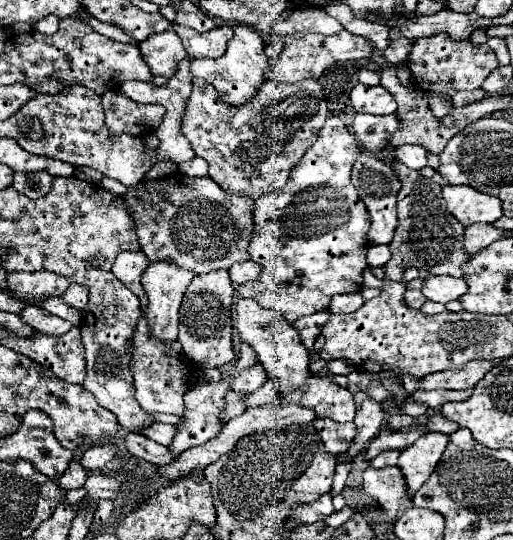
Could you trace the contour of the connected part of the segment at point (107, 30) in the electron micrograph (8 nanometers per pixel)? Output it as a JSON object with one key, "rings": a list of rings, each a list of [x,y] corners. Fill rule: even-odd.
{"rings":[[[92,16],[85,17],[82,20],[82,22],[91,26],[95,31],[97,31],[98,33],[108,38],[114,39],[122,43],[129,43],[129,44],[136,45],[136,46],[139,45],[138,41],[136,41],[134,38],[127,35],[126,33],[124,33],[117,27],[106,24],[106,23],[102,23]]]}

